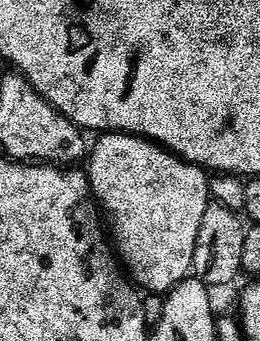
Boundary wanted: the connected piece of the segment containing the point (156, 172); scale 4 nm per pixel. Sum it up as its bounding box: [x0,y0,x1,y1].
[88,133,212,293]

